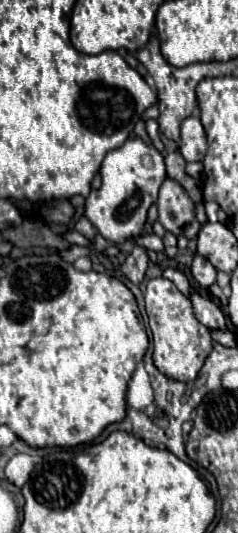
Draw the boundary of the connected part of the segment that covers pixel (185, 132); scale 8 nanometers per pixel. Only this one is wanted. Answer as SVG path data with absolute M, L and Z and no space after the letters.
M192 115L182 121L182 139L180 139L180 153L186 161L202 161L208 149L206 133L200 123L198 115Z

